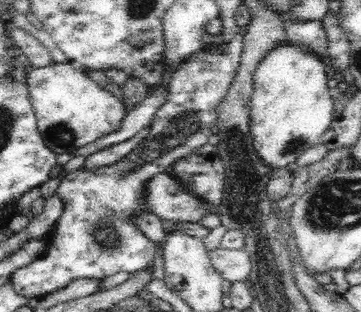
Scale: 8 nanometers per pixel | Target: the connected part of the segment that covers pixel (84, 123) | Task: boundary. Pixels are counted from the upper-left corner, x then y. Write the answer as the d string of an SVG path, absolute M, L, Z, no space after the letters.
M71 61L65 64L51 62L49 66L33 68L26 74L26 85L37 115L38 131L57 155L72 154L95 139L119 130L128 114L120 98L93 82L81 66Z

